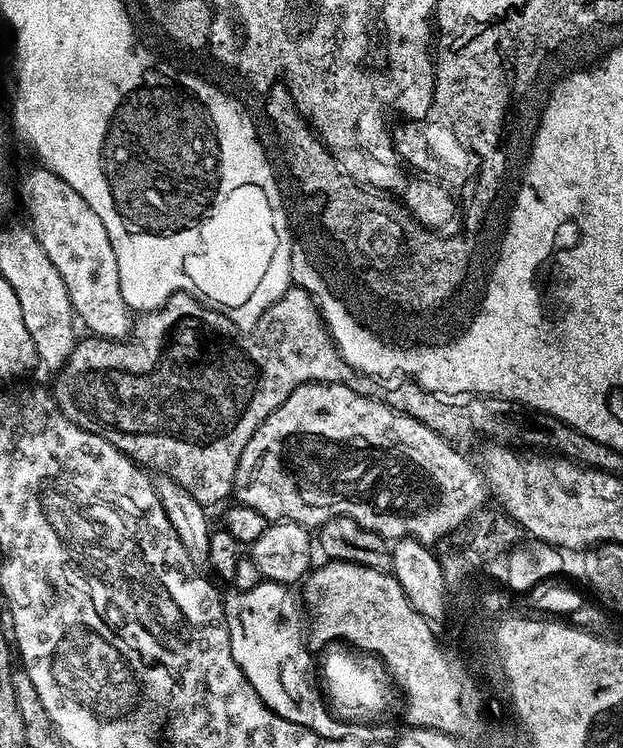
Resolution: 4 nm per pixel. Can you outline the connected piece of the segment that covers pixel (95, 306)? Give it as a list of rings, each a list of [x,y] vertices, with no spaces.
[[[35,166],[36,168],[32,168],[26,171],[20,178],[19,186],[16,186],[16,190],[20,199],[20,196],[23,202],[26,204],[26,208],[28,210],[28,216],[30,218],[30,222],[28,222],[28,226],[30,231],[35,236],[35,240],[38,241],[39,245],[42,246],[43,250],[46,252],[47,258],[50,259],[50,262],[53,262],[54,268],[58,270],[58,274],[61,274],[63,282],[66,284],[67,293],[70,294],[70,300],[72,304],[72,308],[74,313],[76,313],[79,321],[84,325],[86,324],[86,329],[89,333],[92,333],[95,336],[100,336],[104,339],[109,340],[124,340],[127,339],[134,330],[134,314],[130,307],[128,306],[125,299],[122,298],[122,290],[121,290],[121,278],[118,277],[118,262],[117,258],[114,255],[114,248],[110,244],[110,238],[108,233],[106,232],[106,228],[102,224],[102,220],[98,218],[98,214],[95,214],[94,210],[90,209],[90,206],[87,205],[86,200],[82,198],[80,194],[68,182],[63,182],[62,178],[58,178],[56,174],[50,171],[48,168],[43,166]]]

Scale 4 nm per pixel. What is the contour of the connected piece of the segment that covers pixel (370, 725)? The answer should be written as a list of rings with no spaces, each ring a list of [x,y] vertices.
[[[333,642],[321,652],[324,653],[318,656],[318,688],[337,720],[346,722],[350,726],[358,726],[361,730],[372,730],[375,729],[375,724],[382,723],[391,714],[392,708],[401,707],[402,696],[396,682],[382,667],[379,659],[369,658],[343,642]]]

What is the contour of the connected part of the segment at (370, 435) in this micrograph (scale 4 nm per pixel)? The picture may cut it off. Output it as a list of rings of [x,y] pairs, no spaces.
[[[311,382],[298,386],[290,398],[283,402],[254,432],[254,436],[242,451],[241,460],[237,464],[236,477],[232,483],[232,492],[235,499],[241,504],[250,506],[250,510],[258,510],[258,514],[264,516],[268,522],[283,522],[289,520],[295,524],[301,524],[309,530],[319,529],[330,518],[345,516],[358,522],[364,529],[378,533],[387,540],[397,540],[402,537],[412,536],[418,542],[429,546],[435,545],[435,540],[451,534],[455,528],[460,528],[469,523],[473,516],[483,509],[487,503],[489,490],[485,482],[483,471],[477,468],[459,452],[459,447],[453,446],[443,436],[439,436],[430,426],[419,424],[414,418],[404,416],[401,412],[394,412],[387,408],[380,400],[372,400],[348,388],[344,384],[333,384],[331,382]]]

